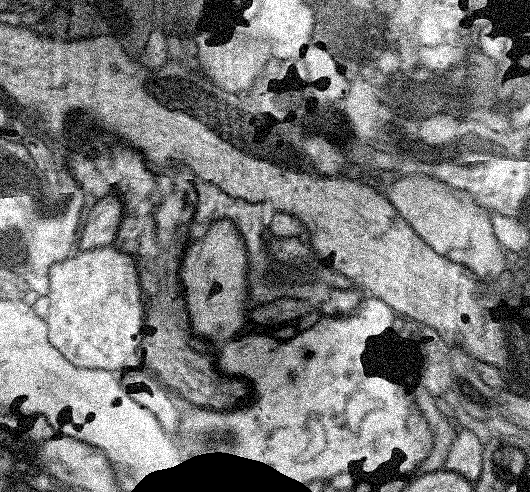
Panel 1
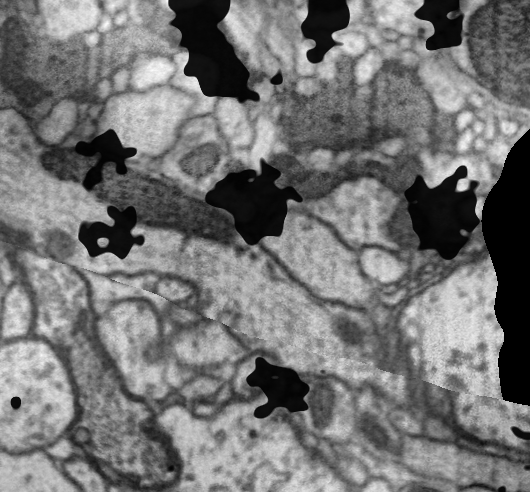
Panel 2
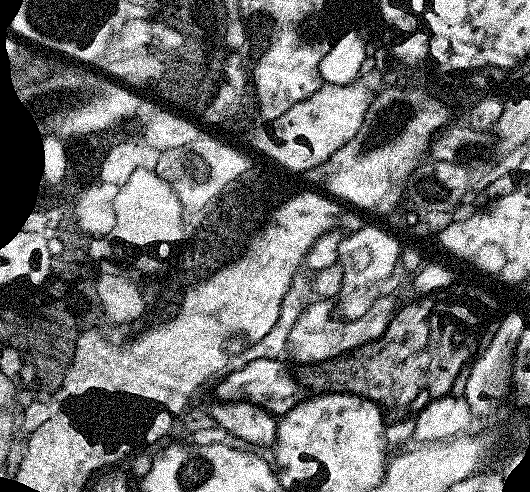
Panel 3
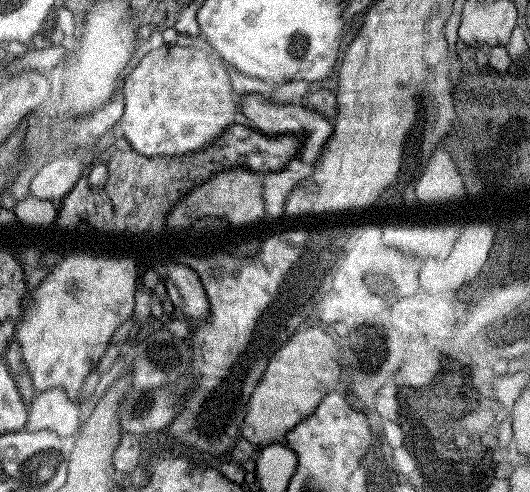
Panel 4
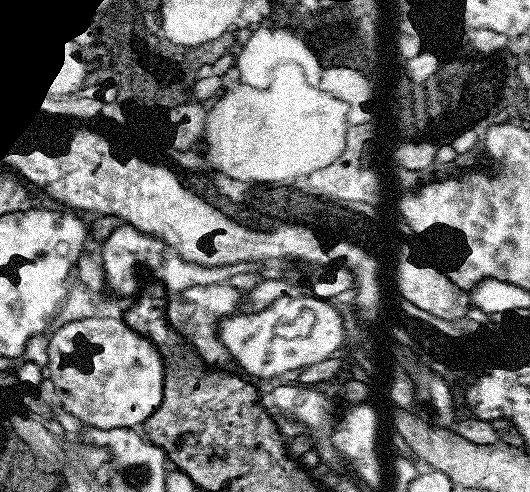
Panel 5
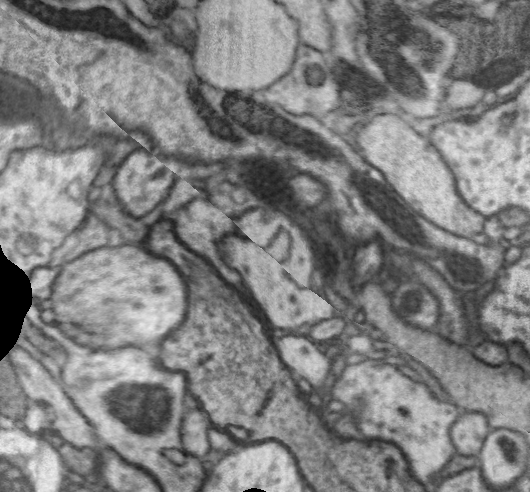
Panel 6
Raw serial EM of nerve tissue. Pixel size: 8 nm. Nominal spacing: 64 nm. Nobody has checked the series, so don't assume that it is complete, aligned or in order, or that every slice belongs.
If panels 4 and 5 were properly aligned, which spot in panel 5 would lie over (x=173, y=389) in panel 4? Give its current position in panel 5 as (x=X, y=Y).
(x=413, y=380)

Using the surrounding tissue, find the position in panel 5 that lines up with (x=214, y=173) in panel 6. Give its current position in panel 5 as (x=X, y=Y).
(x=243, y=266)

